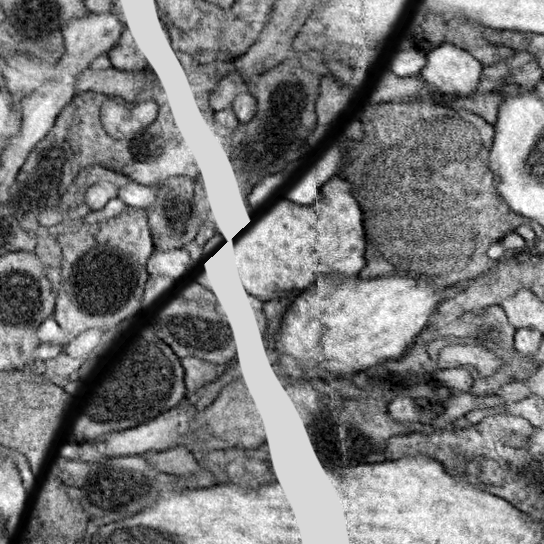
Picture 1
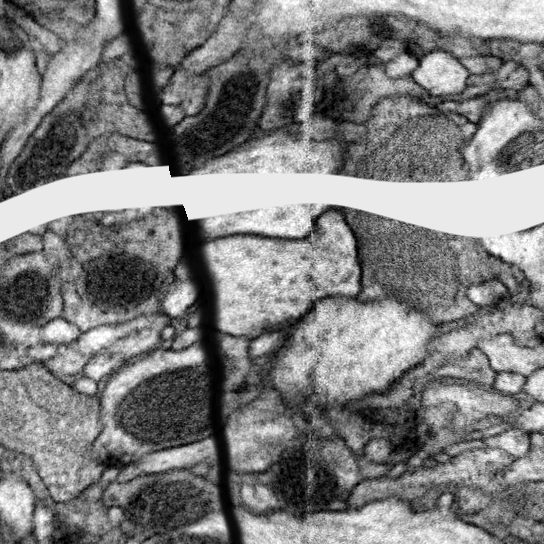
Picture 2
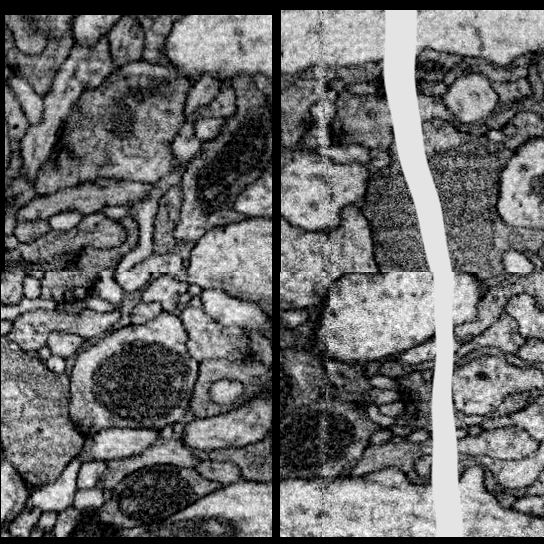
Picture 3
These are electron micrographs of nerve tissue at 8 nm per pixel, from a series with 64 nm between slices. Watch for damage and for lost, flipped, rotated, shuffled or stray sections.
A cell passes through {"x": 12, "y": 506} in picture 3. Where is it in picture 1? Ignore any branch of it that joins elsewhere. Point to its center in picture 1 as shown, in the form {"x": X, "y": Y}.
{"x": 5, "y": 491}

